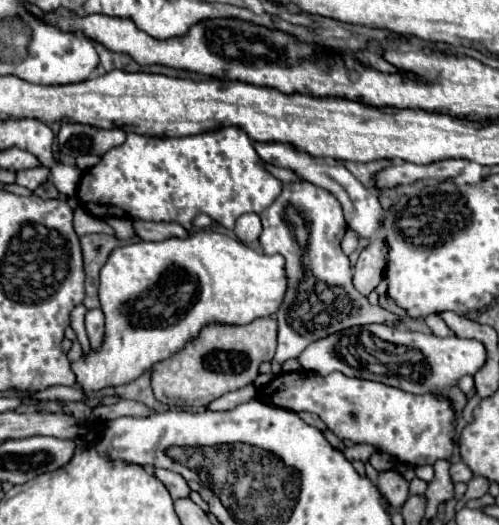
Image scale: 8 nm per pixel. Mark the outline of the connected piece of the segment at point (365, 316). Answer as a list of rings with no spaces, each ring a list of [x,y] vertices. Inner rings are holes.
[[[309,181],[283,185],[283,193],[261,213],[261,223],[263,233],[259,241],[263,251],[267,255],[281,253],[285,257],[289,279],[289,289],[281,309],[277,311],[279,345],[271,361],[273,375],[281,371],[281,365],[287,359],[299,357],[309,343],[331,333],[355,325],[401,323],[401,317],[381,305],[371,305],[369,299],[353,287],[353,271],[347,255],[341,251],[341,239],[347,231],[347,223],[343,219],[341,203],[329,191],[315,187]]]

